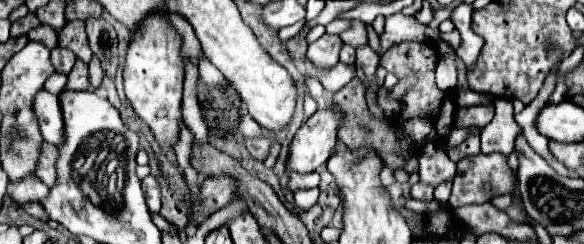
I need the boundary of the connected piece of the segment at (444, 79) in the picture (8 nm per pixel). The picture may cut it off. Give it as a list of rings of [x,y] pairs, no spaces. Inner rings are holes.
[[[454,53],[444,55],[444,61],[438,63],[436,67],[436,85],[442,91],[450,91],[452,87],[456,87],[456,67],[452,63]]]

